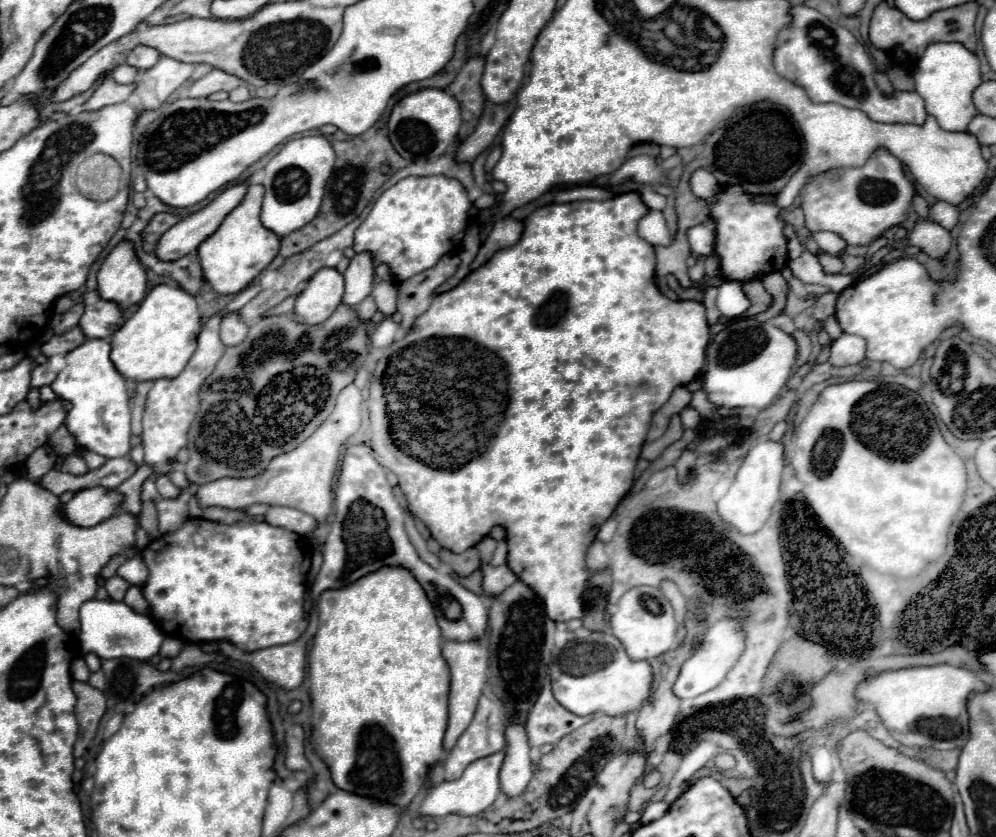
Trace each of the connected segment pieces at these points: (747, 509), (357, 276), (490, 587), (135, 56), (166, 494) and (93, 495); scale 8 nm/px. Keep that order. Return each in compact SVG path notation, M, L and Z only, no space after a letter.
M760 440L742 462L734 484L730 490L718 500L718 514L724 524L736 528L740 534L754 534L758 532L770 516L772 506L778 500L780 476L784 468L784 448L780 442Z
M360 252L350 260L350 266L344 272L346 292L342 302L350 306L358 306L372 290L374 276L374 256L372 252Z
M482 564L482 588L486 598L496 598L504 588L512 586L518 576L508 568L508 566L492 566L492 564Z
M136 46L128 56L126 56L126 62L130 66L134 66L138 72L146 72L148 68L152 68L156 62L158 62L160 54L154 50L154 48L148 48L148 46Z
M166 476L156 478L156 486L158 486L158 492L160 492L162 498L174 498L174 496L178 496L178 492L180 492L180 488L176 488Z
M86 488L62 504L62 514L76 526L96 526L120 508L120 492L108 488Z

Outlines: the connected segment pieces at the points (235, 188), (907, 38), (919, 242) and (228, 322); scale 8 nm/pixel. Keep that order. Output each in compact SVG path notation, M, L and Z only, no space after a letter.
M238 182L228 186L226 190L222 190L212 202L208 202L202 210L182 218L178 224L174 224L168 232L164 232L164 236L158 242L156 248L156 256L162 260L178 260L184 254L194 252L208 236L212 236L212 232L216 232L216 228L222 224L224 216L228 216L228 212L232 212L232 208L236 208L236 204L240 204L240 200L244 200L244 192L248 192L248 182Z
M880 2L876 6L872 22L870 22L870 42L878 50L884 50L884 52L902 48L904 54L912 62L916 62L924 54L924 48L934 42L960 42L970 52L976 52L976 34L974 34L976 12L978 12L978 4L968 2L968 4L960 4L956 8L946 8L946 10L934 12L932 16L928 16L928 20L908 20L908 16L904 16L898 8L888 6L886 2Z
M918 220L912 234L907 237L907 245L920 248L934 260L942 260L952 246L952 236L946 228L938 226L936 222Z
M228 312L222 316L222 326L220 326L220 338L224 346L234 346L244 340L248 334L248 324L240 318L238 312Z

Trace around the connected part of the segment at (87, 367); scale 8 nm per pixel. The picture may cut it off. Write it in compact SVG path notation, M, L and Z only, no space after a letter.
M86 340L78 348L66 354L66 366L50 384L56 396L68 400L72 410L68 412L66 426L76 436L78 446L98 452L106 458L128 456L130 452L130 396L126 378L116 370L110 360L108 340Z

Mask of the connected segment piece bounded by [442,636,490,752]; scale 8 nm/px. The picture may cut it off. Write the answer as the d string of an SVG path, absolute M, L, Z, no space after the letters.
M488 636L476 642L450 642L446 640L442 646L442 654L450 668L450 692L448 692L448 728L444 734L444 750L450 752L460 738L460 734L468 728L472 722L472 716L476 712L478 698L482 694L482 688L486 684L488 674Z

